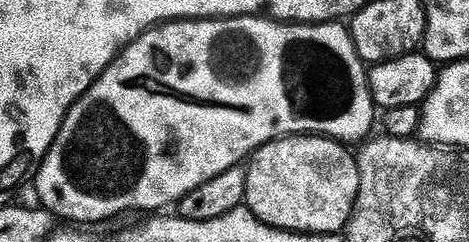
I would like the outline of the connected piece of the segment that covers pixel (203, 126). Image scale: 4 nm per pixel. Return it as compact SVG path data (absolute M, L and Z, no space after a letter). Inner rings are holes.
M233 16L230 18L188 18L185 20L173 20L170 22L160 23L158 26L148 28L144 36L139 36L133 41L129 47L124 48L120 52L118 58L111 63L108 68L99 75L99 81L92 86L87 93L69 110L69 114L65 118L65 122L61 126L61 130L57 134L57 138L53 142L53 146L48 150L47 157L43 159L42 164L38 165L37 173L39 177L35 180L35 188L39 191L38 203L46 208L52 216L63 220L76 220L76 225L91 226L87 224L99 224L102 220L111 220L114 216L119 216L122 212L147 212L143 214L155 214L160 210L167 210L170 206L178 205L181 198L185 198L185 194L189 194L193 190L197 190L197 186L209 183L213 178L226 174L226 172L236 166L242 165L262 144L268 144L271 140L278 140L280 136L298 136L300 134L310 134L313 136L329 136L333 140L340 142L352 142L351 140L359 140L363 142L372 135L371 127L377 124L377 105L375 99L371 97L371 82L369 79L368 65L357 54L355 43L351 37L350 31L342 23L328 22L325 24L289 24L280 22L270 18L258 16Z

